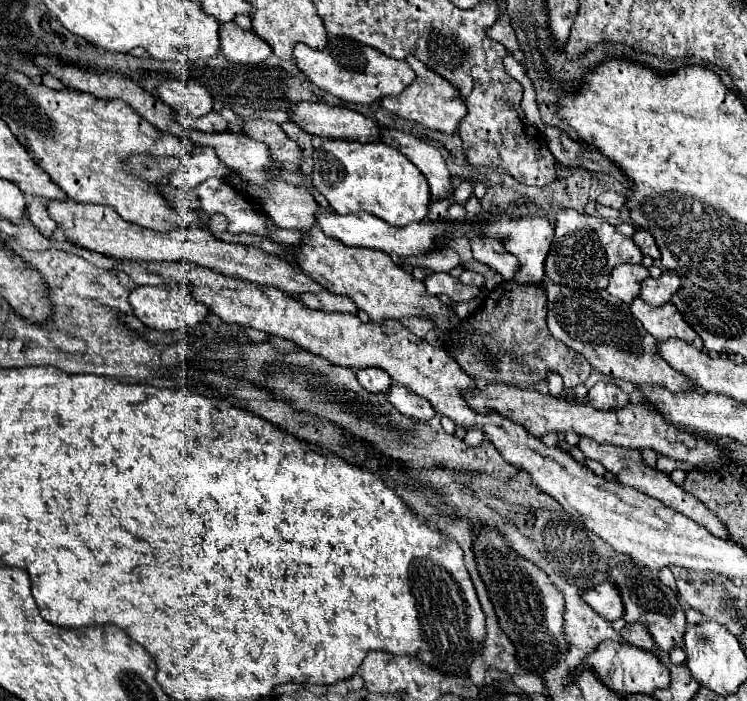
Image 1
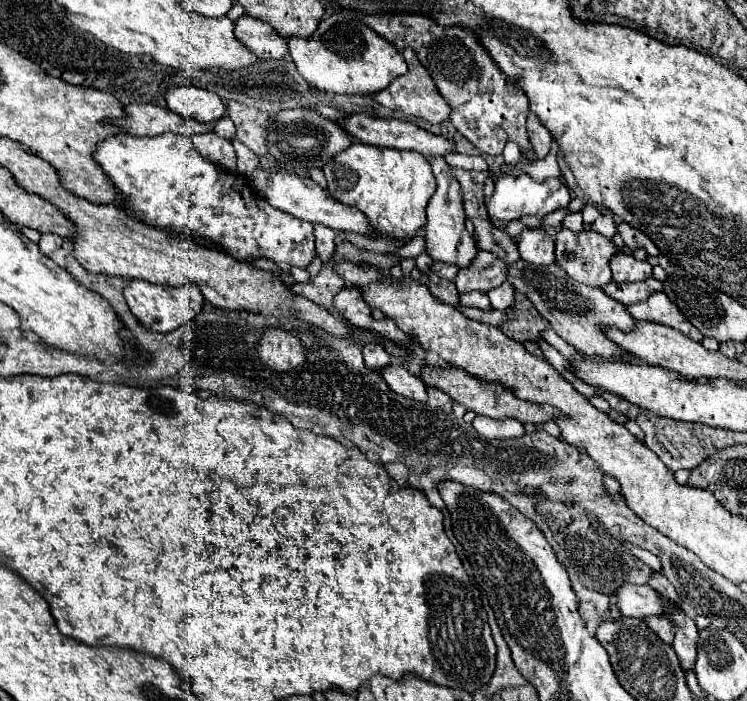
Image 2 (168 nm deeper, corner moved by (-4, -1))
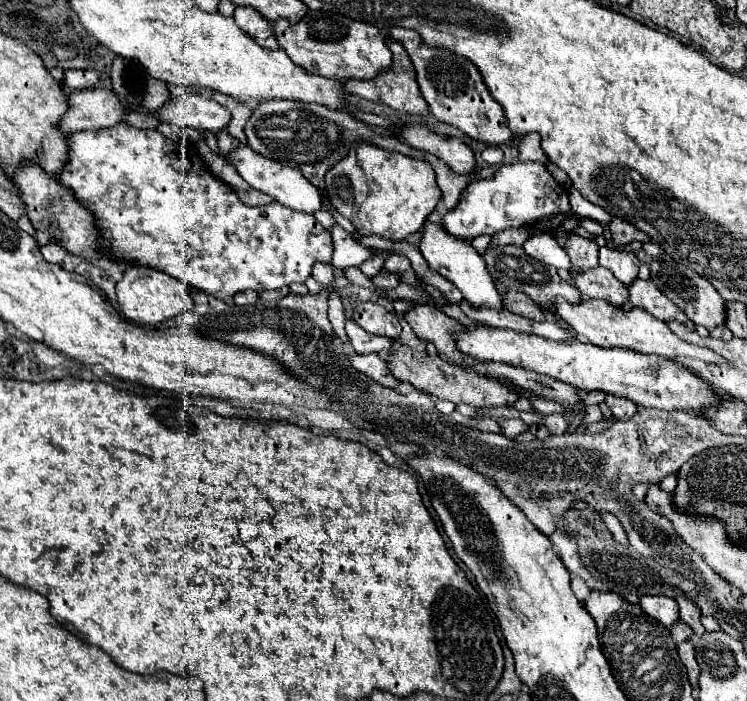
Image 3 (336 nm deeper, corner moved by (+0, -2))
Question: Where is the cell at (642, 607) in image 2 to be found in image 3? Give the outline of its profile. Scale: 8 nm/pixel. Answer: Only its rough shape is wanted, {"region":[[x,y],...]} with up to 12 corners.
{"region":[[642,596],[648,616],[668,628],[680,620],[678,604],[666,596]]}

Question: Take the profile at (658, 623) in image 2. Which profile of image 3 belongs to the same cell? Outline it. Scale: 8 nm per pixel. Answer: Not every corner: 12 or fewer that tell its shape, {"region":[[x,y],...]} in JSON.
{"region":[[684,622],[670,628],[676,644],[694,636],[692,628]]}

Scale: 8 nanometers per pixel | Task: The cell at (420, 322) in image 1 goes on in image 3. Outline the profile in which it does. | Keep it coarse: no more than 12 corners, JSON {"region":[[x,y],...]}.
{"region":[[358,302],[352,318],[370,334],[400,336],[400,318],[376,302]]}

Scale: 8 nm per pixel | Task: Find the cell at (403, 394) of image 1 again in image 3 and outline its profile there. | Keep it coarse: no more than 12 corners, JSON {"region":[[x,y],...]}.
{"region":[[350,352],[354,370],[366,374],[382,386],[396,388],[378,354]]}

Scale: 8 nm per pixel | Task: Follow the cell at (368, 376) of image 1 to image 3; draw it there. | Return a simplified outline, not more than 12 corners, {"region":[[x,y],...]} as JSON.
{"region":[[346,320],[346,334],[360,354],[382,352],[390,338],[368,334],[354,320]]}

